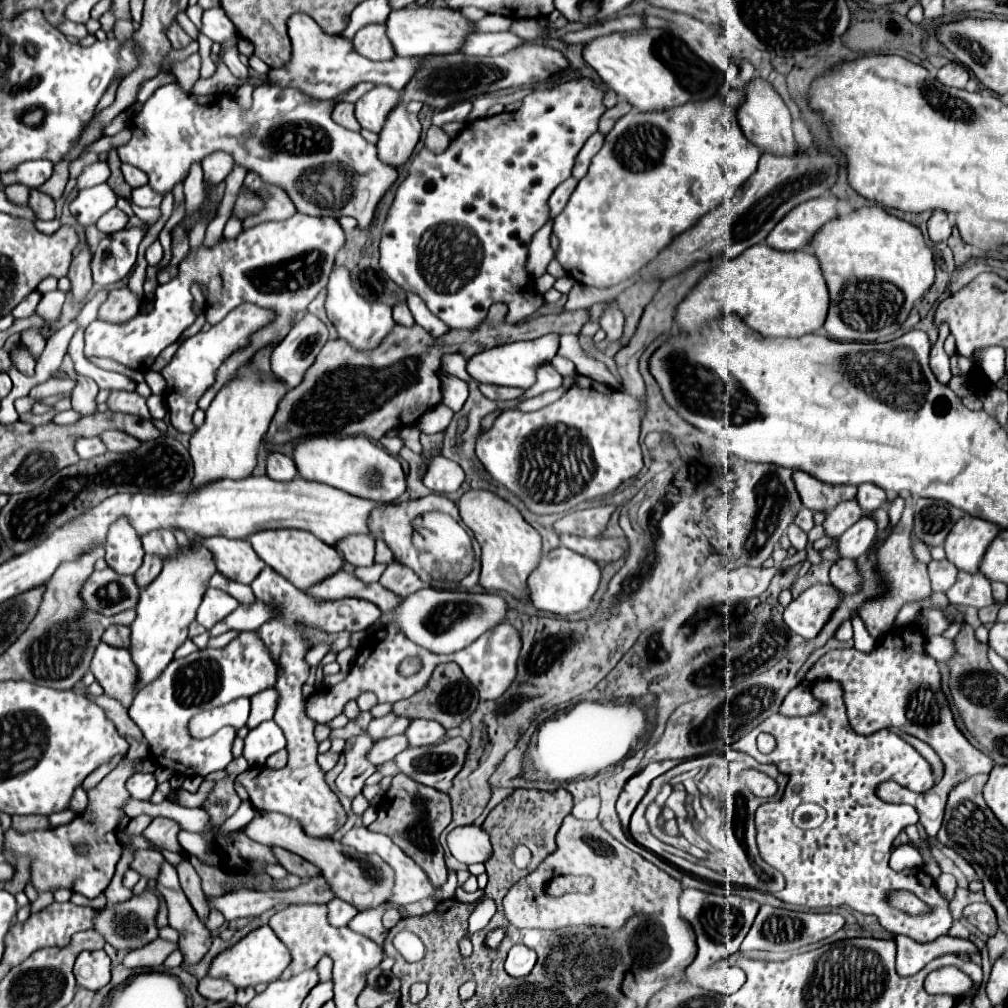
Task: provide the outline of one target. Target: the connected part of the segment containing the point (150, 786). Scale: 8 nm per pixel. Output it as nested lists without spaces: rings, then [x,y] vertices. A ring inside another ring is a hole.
[[[135,773],[127,781],[127,791],[131,793],[133,799],[149,801],[153,791],[155,791],[155,787],[157,787],[157,783],[155,783],[155,777],[151,773]]]

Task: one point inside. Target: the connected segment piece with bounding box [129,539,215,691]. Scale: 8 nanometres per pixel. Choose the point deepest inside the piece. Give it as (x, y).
(164, 611)

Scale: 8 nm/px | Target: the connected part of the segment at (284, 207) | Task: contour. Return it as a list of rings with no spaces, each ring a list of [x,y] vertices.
[[[247,173],[245,177],[245,187],[253,193],[257,193],[263,201],[261,211],[249,215],[243,219],[243,229],[259,225],[263,221],[273,221],[273,219],[287,219],[295,213],[295,205],[289,201],[287,193],[275,185],[265,185],[255,173]]]

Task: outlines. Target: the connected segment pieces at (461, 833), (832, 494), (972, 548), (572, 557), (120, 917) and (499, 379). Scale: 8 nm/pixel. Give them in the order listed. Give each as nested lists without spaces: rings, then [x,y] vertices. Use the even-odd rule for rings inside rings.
[[[465,825],[453,829],[447,835],[447,847],[451,855],[465,865],[485,863],[493,853],[489,833],[479,825]]]
[[[793,471],[793,483],[801,503],[811,511],[829,513],[841,501],[849,501],[857,495],[857,487],[853,485],[825,485],[803,471]]]
[[[965,515],[961,517],[961,521],[953,525],[951,533],[947,535],[945,541],[947,559],[961,571],[977,573],[985,549],[997,535],[999,535],[997,525]]]
[[[557,547],[543,555],[537,571],[529,577],[529,589],[531,589],[531,601],[537,609],[569,617],[575,613],[583,613],[589,609],[593,595],[597,593],[601,583],[601,569],[595,561],[567,549],[567,547]]]
[[[145,891],[139,897],[131,897],[129,901],[119,903],[115,907],[103,907],[103,909],[99,909],[99,915],[95,921],[95,931],[99,931],[105,937],[105,941],[109,945],[113,945],[115,949],[129,951],[129,949],[141,947],[159,937],[159,931],[155,927],[157,907],[159,907],[159,901],[151,891]]]
[[[543,335],[533,341],[519,341],[519,343],[507,343],[497,349],[481,351],[473,355],[467,363],[467,373],[477,383],[491,383],[491,385],[505,385],[505,387],[519,387],[529,389],[535,383],[535,373],[541,365],[549,363],[559,349],[559,335]]]

